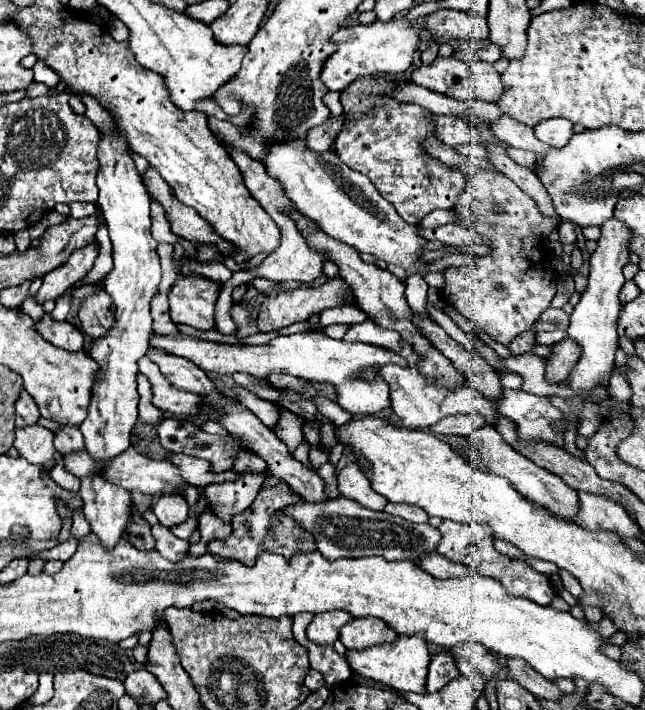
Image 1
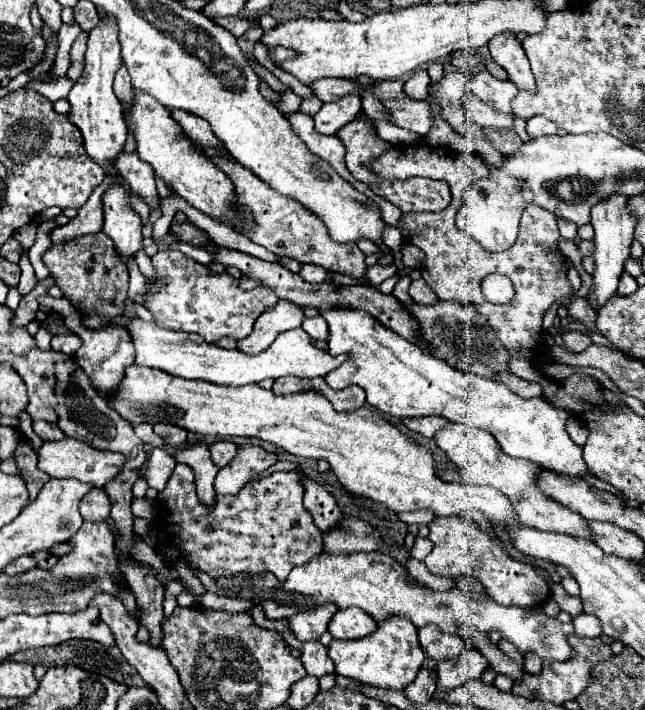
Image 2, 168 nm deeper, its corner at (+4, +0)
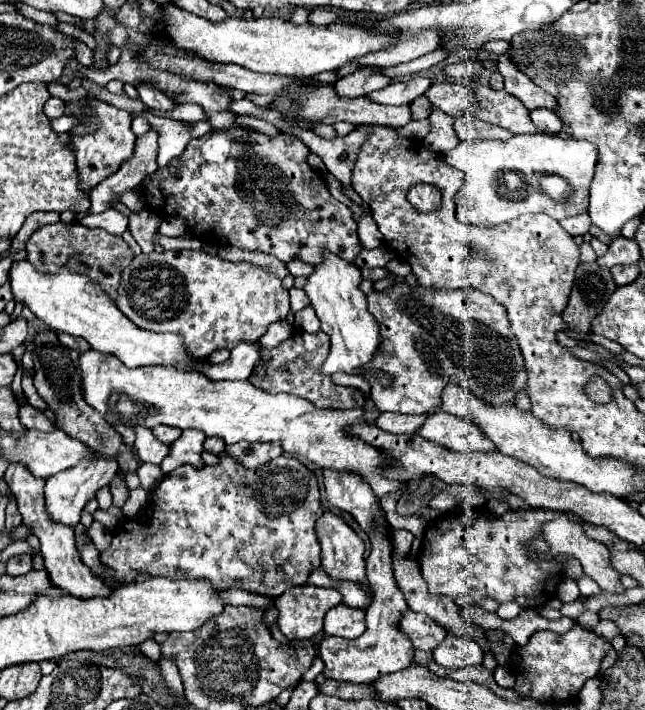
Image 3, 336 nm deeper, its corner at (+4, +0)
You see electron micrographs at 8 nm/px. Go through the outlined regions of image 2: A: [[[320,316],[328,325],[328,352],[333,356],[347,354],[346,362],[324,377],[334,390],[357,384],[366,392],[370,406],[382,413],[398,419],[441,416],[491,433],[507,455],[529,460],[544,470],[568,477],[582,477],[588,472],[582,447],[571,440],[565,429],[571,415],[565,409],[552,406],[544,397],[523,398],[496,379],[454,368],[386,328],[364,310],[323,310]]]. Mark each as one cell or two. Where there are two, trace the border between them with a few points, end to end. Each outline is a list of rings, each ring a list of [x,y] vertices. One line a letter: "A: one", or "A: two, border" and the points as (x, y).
A: one

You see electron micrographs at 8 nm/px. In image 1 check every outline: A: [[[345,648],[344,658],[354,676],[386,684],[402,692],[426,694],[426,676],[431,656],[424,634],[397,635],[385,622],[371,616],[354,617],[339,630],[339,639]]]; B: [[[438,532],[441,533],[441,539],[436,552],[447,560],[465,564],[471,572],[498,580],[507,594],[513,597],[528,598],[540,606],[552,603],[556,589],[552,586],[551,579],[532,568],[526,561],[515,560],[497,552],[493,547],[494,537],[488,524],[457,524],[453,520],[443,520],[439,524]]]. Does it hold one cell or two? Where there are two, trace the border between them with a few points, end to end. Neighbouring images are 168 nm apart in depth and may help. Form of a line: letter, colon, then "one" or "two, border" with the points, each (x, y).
A: two, border (397, 635), (391, 642), (371, 645), (362, 649), (348, 649)
B: one

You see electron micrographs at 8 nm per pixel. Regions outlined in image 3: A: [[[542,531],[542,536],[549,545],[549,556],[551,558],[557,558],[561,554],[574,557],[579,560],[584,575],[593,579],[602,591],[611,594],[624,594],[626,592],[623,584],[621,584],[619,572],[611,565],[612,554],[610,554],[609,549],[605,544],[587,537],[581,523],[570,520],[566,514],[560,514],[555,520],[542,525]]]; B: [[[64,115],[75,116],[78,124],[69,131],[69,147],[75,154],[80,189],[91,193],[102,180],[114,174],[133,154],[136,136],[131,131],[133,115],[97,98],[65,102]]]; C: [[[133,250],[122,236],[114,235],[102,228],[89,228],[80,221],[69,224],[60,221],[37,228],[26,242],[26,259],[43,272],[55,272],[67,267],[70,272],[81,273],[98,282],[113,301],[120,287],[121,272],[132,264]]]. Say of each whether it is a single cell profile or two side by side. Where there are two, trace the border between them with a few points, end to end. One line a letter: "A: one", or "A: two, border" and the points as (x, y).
A: one
B: one
C: one

